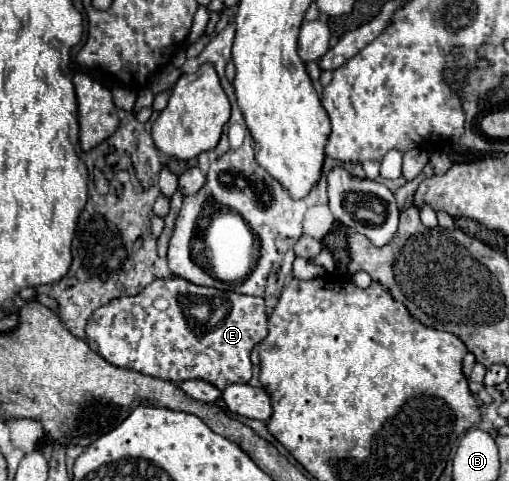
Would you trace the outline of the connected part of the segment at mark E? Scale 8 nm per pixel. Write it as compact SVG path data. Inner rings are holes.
M156 279L152 281L142 293L134 297L114 299L106 307L94 311L88 319L86 335L96 345L98 353L112 365L132 369L150 377L158 377L170 383L180 383L188 379L202 379L212 383L216 389L224 391L234 383L248 383L252 377L252 363L250 351L258 345L266 335L266 315L264 315L264 299L238 295L238 293L224 293L210 287L198 287L194 283L186 283L186 279ZM158 297L168 299L168 309L158 311L152 303Z

